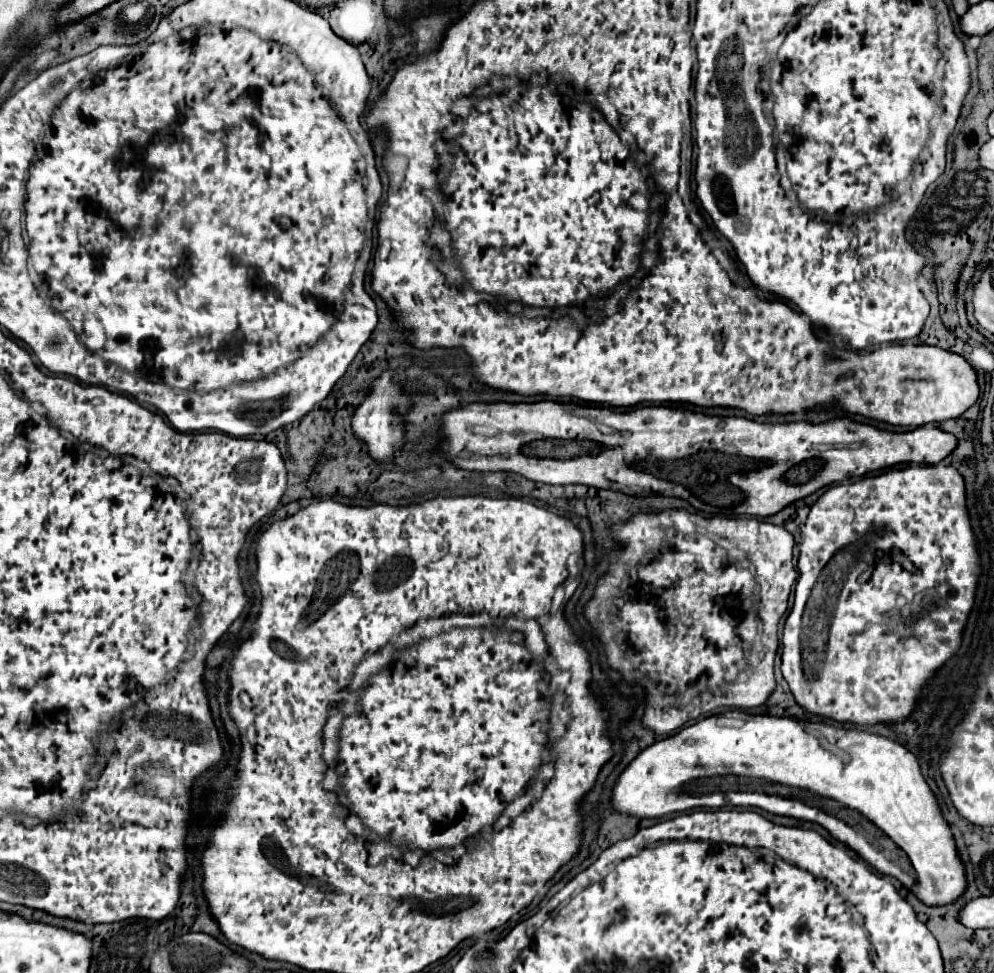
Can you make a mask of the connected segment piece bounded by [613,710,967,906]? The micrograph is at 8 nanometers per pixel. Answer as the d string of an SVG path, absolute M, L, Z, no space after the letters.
M727 710L727 712L721 712L721 714L709 716L705 720L699 720L693 726L687 726L681 732L677 732L677 734L673 734L673 736L645 748L627 766L627 770L621 774L621 778L619 778L619 782L617 782L615 790L613 790L613 808L617 808L623 814L631 814L631 816L639 816L639 818L659 818L663 814L683 812L683 810L689 810L689 808L723 808L725 804L727 806L753 806L753 808L767 810L771 814L781 814L781 816L791 816L791 818L799 818L799 820L817 822L825 830L829 830L833 838L837 838L839 842L853 848L863 860L867 860L879 872L897 878L921 902L925 902L929 906L949 904L955 898L959 898L959 894L965 892L965 886L967 886L965 868L963 868L963 864L959 860L953 834L951 834L947 822L941 816L941 810L939 810L939 804L937 804L933 792L929 790L927 782L921 776L917 758L905 746L901 746L899 742L895 742L891 738L871 734L871 732L865 732L865 730L849 730L849 728L841 728L841 726L833 726L833 724L813 724L813 722L797 720L797 718L779 718L779 716L769 716L769 714L747 714L743 710Z

